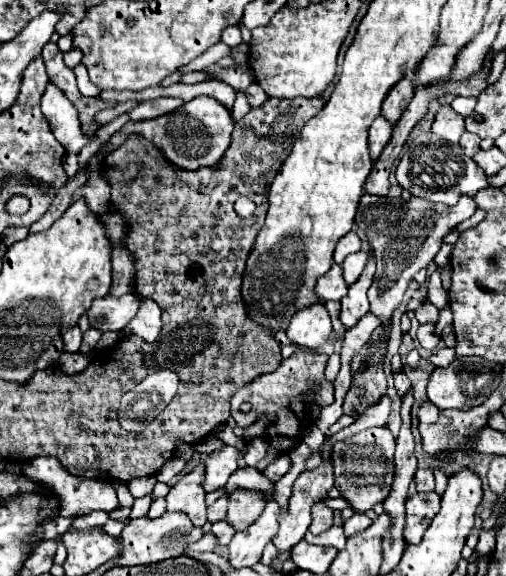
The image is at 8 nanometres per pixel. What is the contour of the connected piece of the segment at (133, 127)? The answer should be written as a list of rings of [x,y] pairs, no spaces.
[[[198,96],[182,104],[176,112],[164,114],[156,120],[142,120],[142,122],[128,120],[122,126],[122,130],[118,130],[110,138],[108,152],[118,148],[130,134],[136,132],[136,134],[142,134],[152,144],[156,144],[172,164],[178,164],[182,168],[214,166],[230,146],[230,134],[234,130],[234,124],[236,122],[224,104],[220,104],[216,98],[210,98],[210,96]]]

